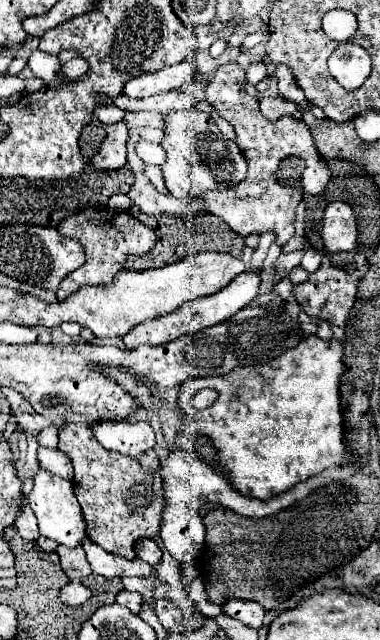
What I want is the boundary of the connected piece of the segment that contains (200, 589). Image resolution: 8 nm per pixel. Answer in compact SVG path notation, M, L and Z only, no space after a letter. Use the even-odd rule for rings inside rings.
M201 576L197 577L196 580L193 580L189 584L189 588L187 588L187 597L195 604L197 611L208 618L213 618L222 614L221 607L209 601Z

